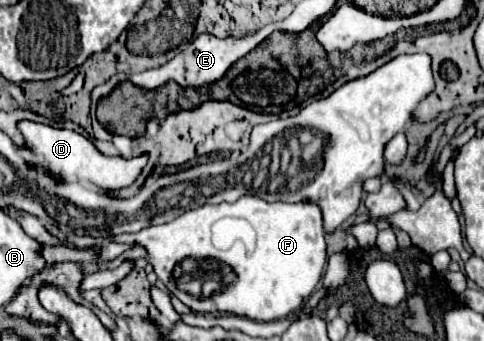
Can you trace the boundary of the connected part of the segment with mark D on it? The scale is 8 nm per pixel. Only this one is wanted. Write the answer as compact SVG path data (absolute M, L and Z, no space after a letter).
M27 119L19 121L17 127L19 127L21 135L25 137L25 143L33 155L33 161L29 163L29 167L37 167L39 161L43 161L41 167L51 171L51 175L59 175L59 179L67 177L69 171L75 177L81 177L87 173L87 181L99 183L105 189L123 189L123 187L129 187L139 177L139 173L143 171L143 167L147 163L147 153L141 153L131 159L125 159L119 155L107 157L87 137L83 137L81 133L77 133L73 129L53 127L47 123L35 123L35 121L27 121Z

